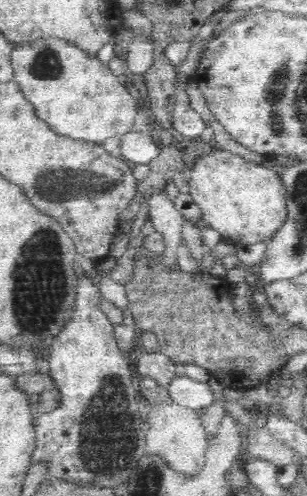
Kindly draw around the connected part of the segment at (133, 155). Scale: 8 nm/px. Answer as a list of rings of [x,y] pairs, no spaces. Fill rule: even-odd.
[[[130,130],[120,137],[121,157],[131,164],[148,164],[158,156],[158,146],[147,132]]]

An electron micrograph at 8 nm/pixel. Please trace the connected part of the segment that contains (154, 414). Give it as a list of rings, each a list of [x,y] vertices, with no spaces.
[[[173,401],[152,405],[150,409],[145,433],[147,453],[157,453],[178,472],[194,473],[203,464],[206,454],[206,431],[201,413]]]

